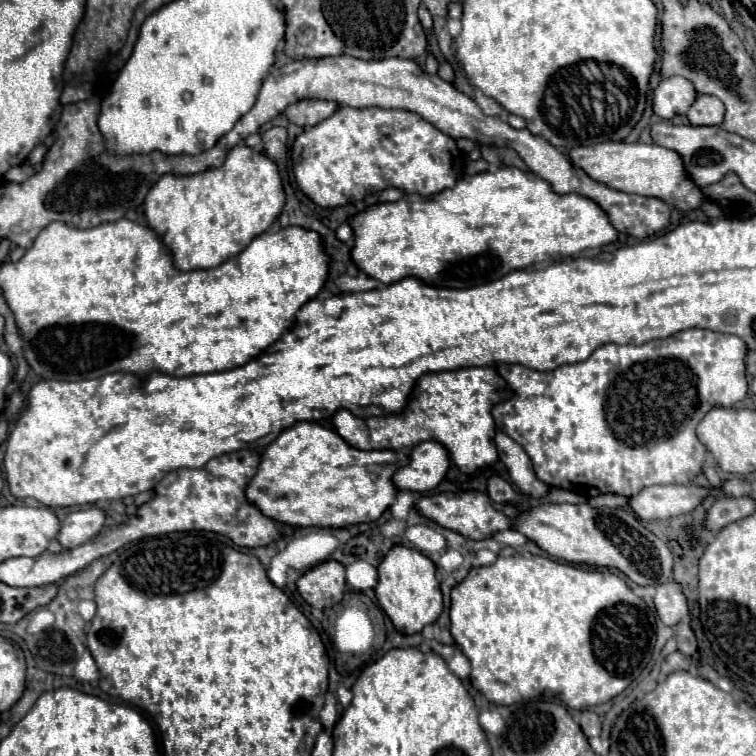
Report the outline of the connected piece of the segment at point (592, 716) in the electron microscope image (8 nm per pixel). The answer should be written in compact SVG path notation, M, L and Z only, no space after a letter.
M584 710L584 712L582 712L582 718L580 718L580 726L582 726L582 730L584 730L584 734L586 734L588 738L600 736L602 722L600 722L600 718L598 718L596 712L592 712L592 710Z

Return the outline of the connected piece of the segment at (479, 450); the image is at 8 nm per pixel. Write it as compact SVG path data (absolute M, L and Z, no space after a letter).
M470 366L470 368L458 368L458 370L450 370L450 372L430 372L430 374L424 374L418 378L418 382L414 384L414 390L412 390L412 396L408 400L408 406L402 414L394 414L394 416L388 416L388 418L368 418L368 420L362 420L358 416L354 416L350 410L338 410L334 416L332 416L332 424L336 428L336 432L346 440L350 442L352 446L360 448L360 450L402 450L402 448L410 448L410 446L416 446L424 440L436 440L440 442L442 446L446 446L450 458L456 462L456 466L462 470L462 472L472 472L472 470L478 470L482 466L490 466L496 462L498 458L498 452L496 452L496 444L494 444L494 432L496 432L496 426L494 426L494 420L492 420L492 406L498 404L500 400L506 398L506 384L504 380L498 376L498 372L490 366Z

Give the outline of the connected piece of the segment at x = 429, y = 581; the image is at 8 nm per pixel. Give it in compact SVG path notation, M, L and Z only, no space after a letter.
M394 546L378 566L376 598L382 610L390 616L394 628L402 634L422 632L424 626L434 624L442 612L442 592L436 580L436 564L422 552L406 546Z

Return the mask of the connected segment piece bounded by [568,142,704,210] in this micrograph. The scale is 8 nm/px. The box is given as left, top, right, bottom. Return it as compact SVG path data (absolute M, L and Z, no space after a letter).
M602 142L592 146L568 148L568 158L574 166L582 168L592 180L602 182L614 190L628 194L654 196L680 210L694 210L702 204L700 188L684 174L680 156L674 150L656 144L628 144L628 142Z

